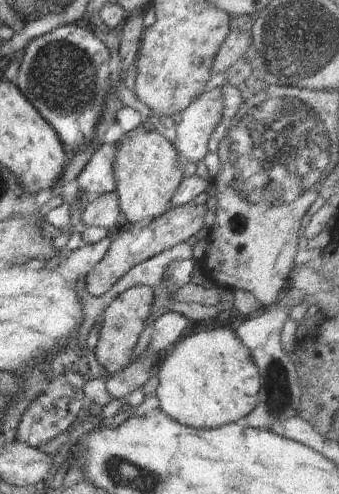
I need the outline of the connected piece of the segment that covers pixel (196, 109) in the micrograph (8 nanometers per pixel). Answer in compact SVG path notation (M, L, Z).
M221 87L199 94L182 112L181 121L175 126L175 145L182 163L197 163L209 153L208 143L215 128L222 122L223 94Z

